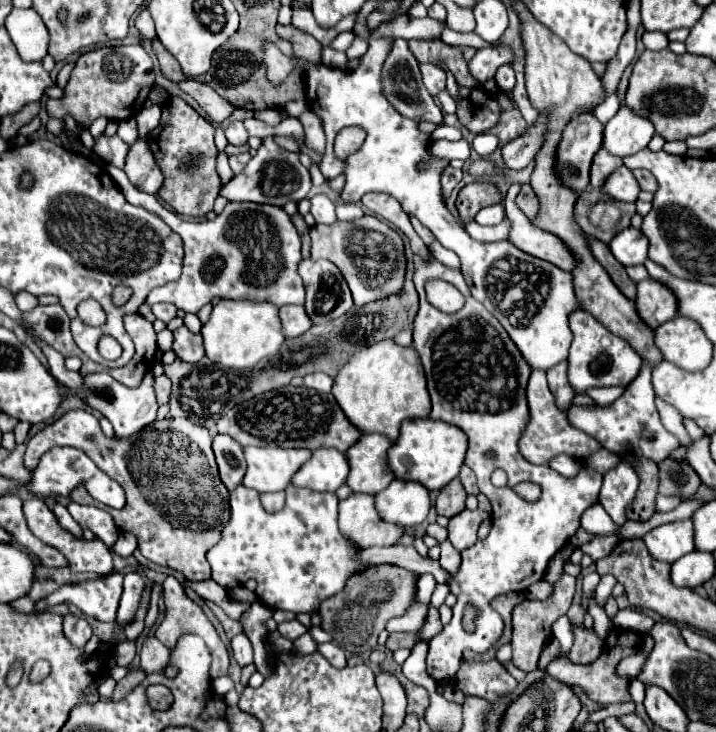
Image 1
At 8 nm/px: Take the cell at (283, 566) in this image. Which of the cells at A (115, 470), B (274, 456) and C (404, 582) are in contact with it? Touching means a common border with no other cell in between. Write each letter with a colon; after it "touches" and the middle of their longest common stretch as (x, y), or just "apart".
A: touches (220, 535)
B: touches (250, 487)
C: touches (344, 587)

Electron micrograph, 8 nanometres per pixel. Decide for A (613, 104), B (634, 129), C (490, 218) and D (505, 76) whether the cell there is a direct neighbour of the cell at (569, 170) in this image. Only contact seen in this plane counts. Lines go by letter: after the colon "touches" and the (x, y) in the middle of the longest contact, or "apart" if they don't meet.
A: touches (598, 118)
B: touches (602, 136)
C: apart
D: apart

